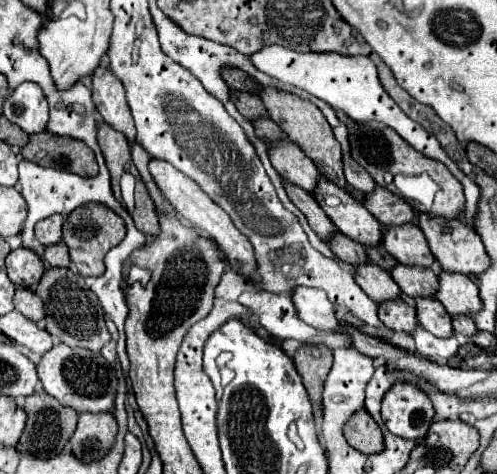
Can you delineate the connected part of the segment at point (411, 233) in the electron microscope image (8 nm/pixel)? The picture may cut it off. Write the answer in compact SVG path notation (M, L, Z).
M415 223L385 227L381 243L403 265L431 267L431 263L435 261L423 237L423 231Z

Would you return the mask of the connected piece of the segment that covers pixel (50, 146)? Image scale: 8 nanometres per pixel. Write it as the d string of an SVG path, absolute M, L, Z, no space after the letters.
M37 133L29 137L29 143L21 149L23 159L43 167L55 167L71 171L81 177L95 177L99 173L93 151L71 137L57 137L53 133Z

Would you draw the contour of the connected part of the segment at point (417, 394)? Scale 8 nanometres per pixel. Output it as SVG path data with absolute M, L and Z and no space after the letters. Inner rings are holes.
M395 381L383 395L381 417L385 427L403 439L423 441L435 415L429 395L407 381Z

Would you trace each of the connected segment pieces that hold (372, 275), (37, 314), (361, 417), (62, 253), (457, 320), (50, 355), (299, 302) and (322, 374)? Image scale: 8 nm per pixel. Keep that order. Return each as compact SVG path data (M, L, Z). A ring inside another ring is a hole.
M363 263L355 267L355 283L375 301L389 301L401 297L401 289L391 281L389 273L373 263Z
M23 287L17 289L13 303L15 303L15 309L25 317L29 317L31 321L41 321L45 317L43 301L31 289L23 289Z
M365 409L351 415L343 427L343 433L347 443L361 453L379 453L379 449L383 449L381 429Z
M57 243L57 245L45 247L45 255L43 255L43 257L45 257L45 261L49 261L49 265L53 265L53 267L69 267L69 263L71 263L65 243Z
M459 315L459 317L453 317L453 331L463 335L463 337L471 337L473 333L477 333L475 329L475 323L469 315Z
M57 343L37 363L37 375L49 395L53 395L61 405L73 407L77 413L101 413L113 409L117 393L117 375L115 369L111 369L111 365L99 353L93 353L89 349L71 349L63 343Z
M297 287L293 293L293 301L299 311L299 317L307 325L319 331L339 331L341 329L339 327L341 321L335 315L335 307L323 289Z
M303 343L295 355L293 355L293 363L295 363L295 369L297 373L301 375L303 379L303 385L311 397L313 403L321 405L319 397L321 397L321 391L323 391L323 381L333 365L333 353L329 347L325 347L323 343L319 345L313 345L313 343ZM319 347L321 351L321 357L313 357L313 349Z

